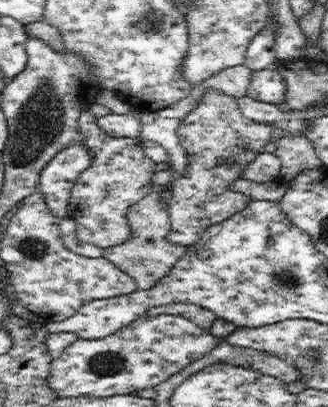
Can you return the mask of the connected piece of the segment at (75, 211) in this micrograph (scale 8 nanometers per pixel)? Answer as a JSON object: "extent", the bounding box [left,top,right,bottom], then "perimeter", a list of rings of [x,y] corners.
{"extent":[68,106,156,249],"perimeter":[[[90,106],[82,110],[78,118],[78,138],[84,138],[92,159],[72,188],[68,217],[76,222],[79,242],[106,249],[123,244],[132,237],[127,212],[154,187],[151,176],[155,174],[156,162],[144,153],[139,137],[110,137],[97,124],[97,119]]]}

